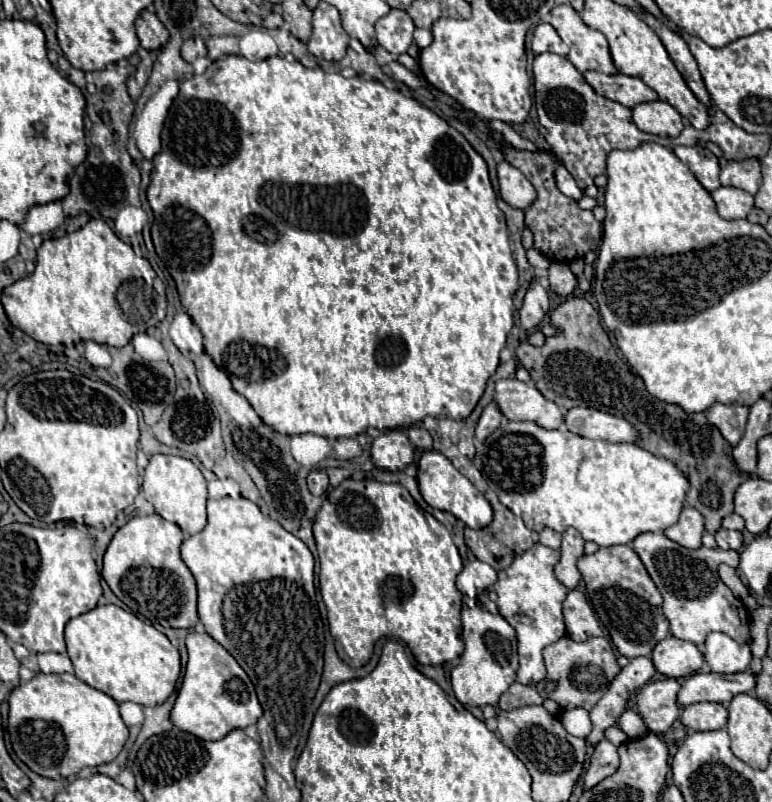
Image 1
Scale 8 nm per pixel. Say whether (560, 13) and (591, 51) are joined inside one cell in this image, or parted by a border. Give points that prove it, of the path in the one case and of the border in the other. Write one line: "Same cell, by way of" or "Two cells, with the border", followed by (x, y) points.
Same cell, by way of (570, 33)

